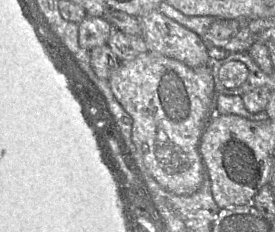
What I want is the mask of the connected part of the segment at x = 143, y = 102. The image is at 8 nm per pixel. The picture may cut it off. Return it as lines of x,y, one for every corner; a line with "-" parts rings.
147,51
122,61
109,78
116,100
132,118
131,139
149,174
167,191
175,195
192,195
202,185
207,169
200,154
202,134
215,115
215,84
209,65
191,68
182,62

